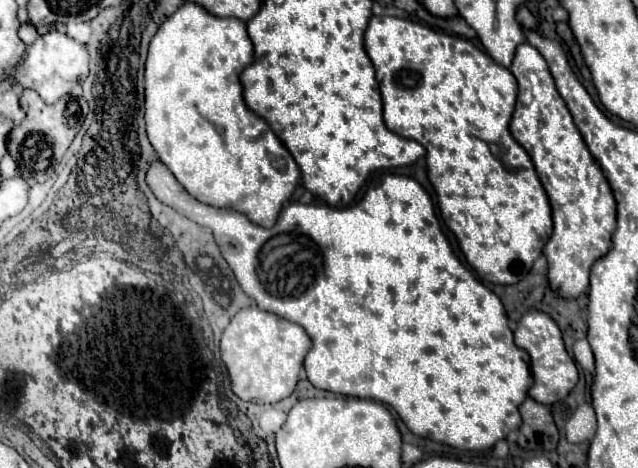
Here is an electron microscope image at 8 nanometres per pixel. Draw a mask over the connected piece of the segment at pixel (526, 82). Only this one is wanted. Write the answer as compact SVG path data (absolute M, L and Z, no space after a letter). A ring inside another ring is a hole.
M529 43L517 47L511 73L519 83L517 107L511 119L513 139L529 153L545 187L553 211L553 233L543 247L547 281L561 299L577 299L589 287L589 269L611 249L615 223L615 199L611 187L593 161L571 113L557 93L543 55Z

